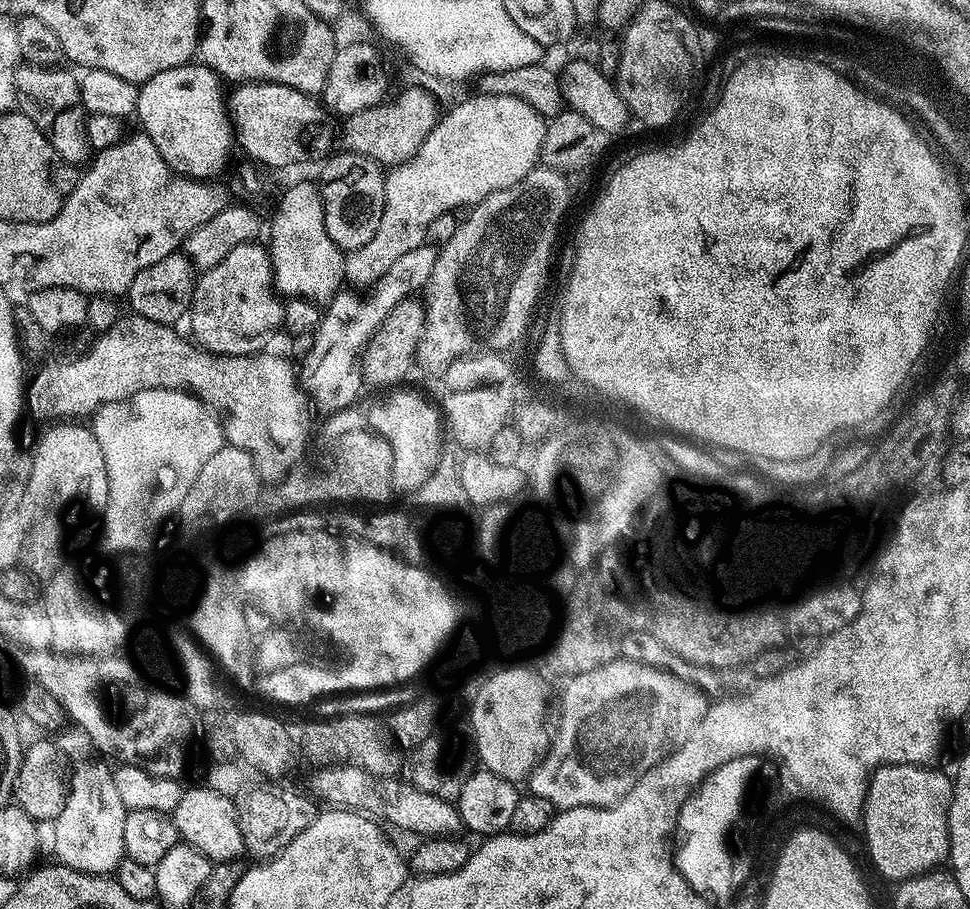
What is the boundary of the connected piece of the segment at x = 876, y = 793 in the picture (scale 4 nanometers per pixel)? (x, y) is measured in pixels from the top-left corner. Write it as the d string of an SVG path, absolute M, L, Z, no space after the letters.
M882 764L868 777L862 813L864 840L868 843L868 856L873 866L893 882L939 869L943 865L940 863L949 859L948 811L952 801L952 780L934 769L918 764Z

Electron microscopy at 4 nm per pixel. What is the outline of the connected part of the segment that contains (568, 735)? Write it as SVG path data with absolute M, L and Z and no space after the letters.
M617 658L611 660L609 664L598 666L598 670L589 670L586 674L578 674L569 679L563 686L565 686L564 693L560 696L560 725L557 728L555 725L554 735L551 737L548 750L544 753L543 760L536 765L530 777L531 795L546 798L546 802L550 802L553 809L556 810L565 808L609 808L612 804L616 804L644 777L646 770L650 770L658 762L662 762L670 753L680 748L686 742L686 738L690 738L694 726L698 726L698 722L706 714L710 703L709 697L698 694L695 688L689 687L685 683L673 682L659 669L646 664L639 664L637 661L627 658Z

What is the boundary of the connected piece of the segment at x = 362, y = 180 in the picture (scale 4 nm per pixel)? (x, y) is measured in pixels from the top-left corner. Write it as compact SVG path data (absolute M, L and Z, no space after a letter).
M343 150L337 153L337 156L332 156L325 162L324 169L320 172L319 185L326 218L326 234L330 234L330 238L334 238L336 245L347 254L366 246L366 242L374 238L378 222L382 222L386 172L369 156Z

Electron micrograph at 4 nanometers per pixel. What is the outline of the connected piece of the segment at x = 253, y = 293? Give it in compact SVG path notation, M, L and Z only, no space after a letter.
M260 242L234 246L218 266L199 273L190 309L195 343L217 356L250 356L265 351L264 339L284 324L284 306L274 287L267 247Z

